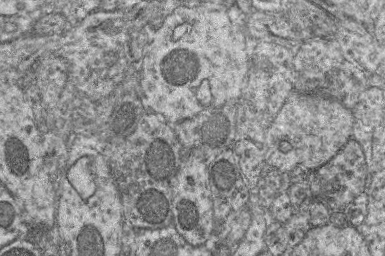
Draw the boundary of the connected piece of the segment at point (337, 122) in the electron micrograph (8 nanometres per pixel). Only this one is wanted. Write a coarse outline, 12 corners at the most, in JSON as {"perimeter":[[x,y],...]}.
{"perimeter":[[293,90],[260,145],[315,171],[352,138],[352,111]]}

